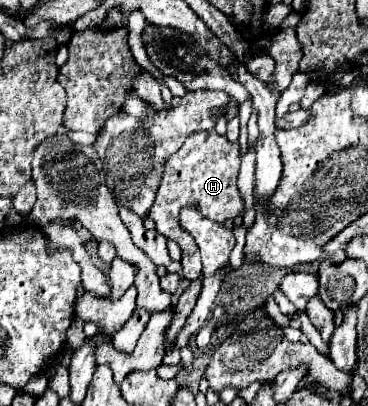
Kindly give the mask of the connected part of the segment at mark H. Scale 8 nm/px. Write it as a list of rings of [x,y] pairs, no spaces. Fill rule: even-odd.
[[[202,130],[188,136],[182,148],[166,162],[164,178],[148,216],[154,220],[160,234],[164,234],[168,240],[174,240],[182,248],[182,276],[188,280],[202,276],[202,262],[192,234],[180,226],[180,210],[184,206],[196,206],[196,210],[212,222],[226,222],[244,216],[244,198],[236,184],[240,162],[238,141],[230,142],[226,136],[220,136],[214,130]]]

